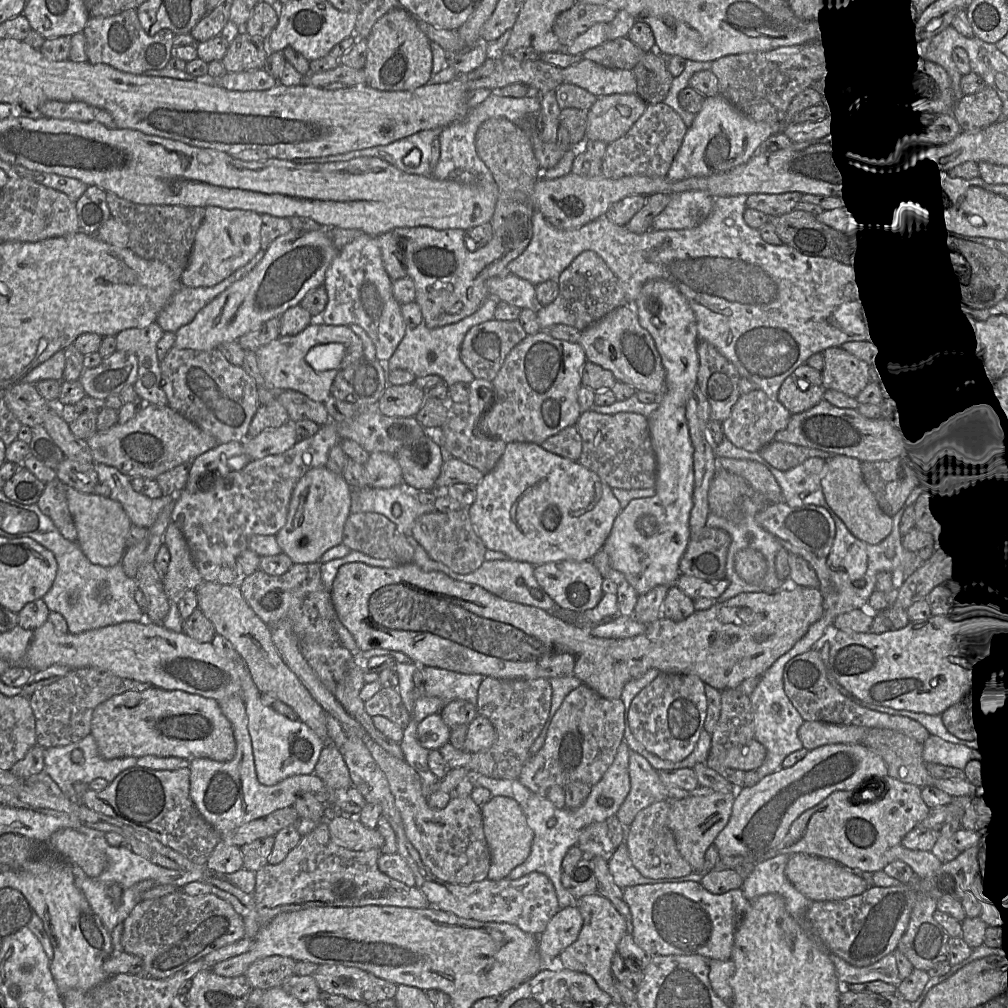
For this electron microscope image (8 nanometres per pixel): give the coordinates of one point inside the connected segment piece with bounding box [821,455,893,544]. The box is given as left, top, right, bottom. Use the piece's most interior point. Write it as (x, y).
(844, 489)

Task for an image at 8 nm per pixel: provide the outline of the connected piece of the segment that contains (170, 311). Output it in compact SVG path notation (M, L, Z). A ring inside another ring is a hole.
M260 249L250 262L215 286L197 288L181 286L159 313L156 322L164 332L177 332L182 326L189 324L203 307L251 272L262 260L265 251Z

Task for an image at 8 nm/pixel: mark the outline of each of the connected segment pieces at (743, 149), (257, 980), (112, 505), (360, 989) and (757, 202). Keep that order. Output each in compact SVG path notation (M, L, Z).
M723 96L705 98L701 110L688 128L667 177L681 181L690 177L709 177L727 172L747 162L758 153L760 145L769 137L782 132L781 122L757 122L740 112Z
M268 956L253 962L244 973L252 988L268 990L281 986L282 983L294 975L297 961L285 956Z
M66 487L68 508L77 530L77 543L94 564L112 567L119 564L126 551L126 539L132 523L122 505L107 497L84 494L73 487Z
M319 965L312 974L321 991L344 996L369 1006L386 999L394 999L395 983L355 967Z
M785 192L781 194L750 194L746 206L767 214L769 217L778 217L793 211L801 202L802 193Z

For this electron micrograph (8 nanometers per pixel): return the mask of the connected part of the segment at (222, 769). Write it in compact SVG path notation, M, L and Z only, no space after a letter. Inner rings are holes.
M236 694L219 701L222 713L232 725L236 752L229 761L219 762L208 758L190 760L190 797L204 819L220 834L252 820L264 817L275 810L293 806L297 796L306 792L321 796L323 802L341 814L357 817L366 805L363 795L353 786L328 792L324 782L313 774L294 775L274 786L262 785L256 775L252 743L244 699Z

